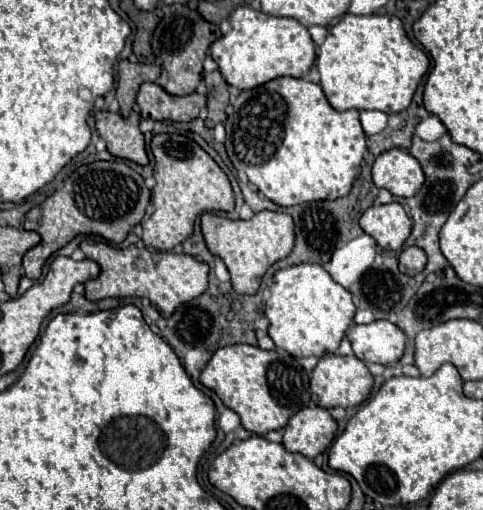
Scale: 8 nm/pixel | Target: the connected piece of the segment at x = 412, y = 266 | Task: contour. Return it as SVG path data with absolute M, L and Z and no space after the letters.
M407 247L401 251L399 255L399 269L405 273L405 275L417 275L425 269L427 265L427 255L421 247Z

